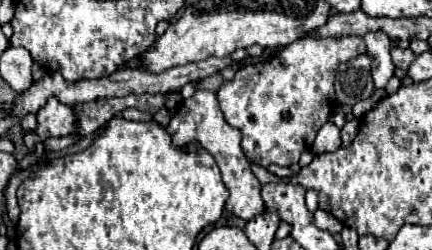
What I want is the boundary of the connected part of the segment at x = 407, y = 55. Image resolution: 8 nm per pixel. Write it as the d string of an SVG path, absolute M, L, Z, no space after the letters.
M393 47L391 51L391 59L395 63L395 67L407 71L409 65L415 61L415 53L411 49L399 49L399 47Z

